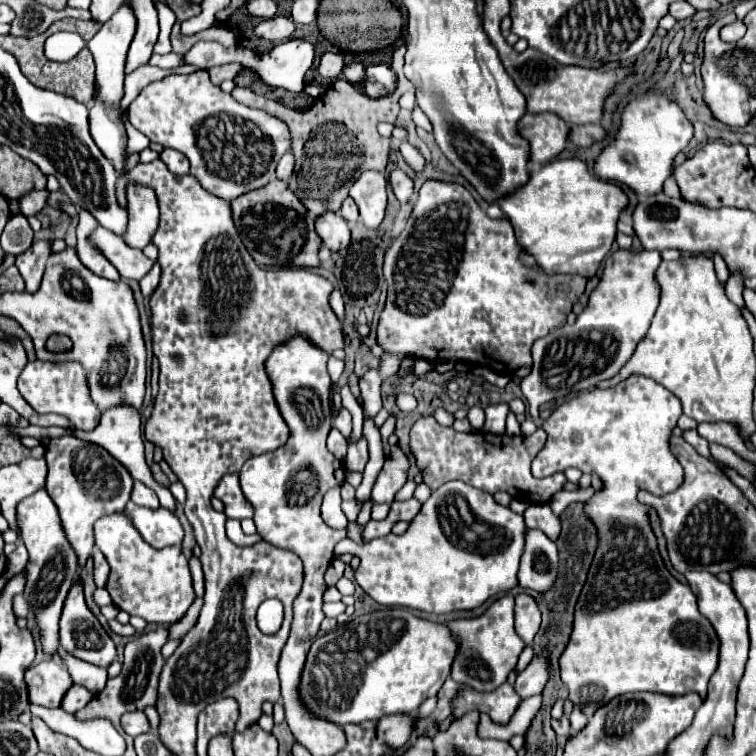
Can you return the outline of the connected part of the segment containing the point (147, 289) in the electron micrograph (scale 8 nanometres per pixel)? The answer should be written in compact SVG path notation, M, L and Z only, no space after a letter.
M155 264L155 268L151 268L149 274L145 274L139 282L141 282L141 292L143 292L143 296L151 296L151 292L155 290L155 286L157 286L157 282L159 282L159 266Z

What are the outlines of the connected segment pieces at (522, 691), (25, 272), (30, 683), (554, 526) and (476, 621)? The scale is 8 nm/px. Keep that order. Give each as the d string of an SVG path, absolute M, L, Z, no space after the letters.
M543 654L539 658L533 658L531 664L517 676L515 692L519 694L519 698L541 694L547 680L549 680L549 664L547 664L547 656Z
M51 240L35 242L31 248L27 248L25 252L21 252L17 256L15 266L21 270L27 292L37 292L39 290L39 284L41 284L45 264L47 264L49 256L51 256Z
M45 660L37 666L27 668L25 684L29 694L29 704L41 704L47 708L57 708L67 688L73 684L67 668L55 660Z
M531 504L525 512L523 512L525 524L527 528L539 528L543 530L551 540L555 540L559 536L559 528L561 522L559 518L551 512L549 504Z
M505 594L503 598L495 600L481 616L457 618L445 624L451 628L451 636L455 636L455 642L459 644L455 664L451 666L451 678L481 692L501 686L507 680L507 674L515 668L521 650L525 648L525 642L515 634L513 628L513 596Z

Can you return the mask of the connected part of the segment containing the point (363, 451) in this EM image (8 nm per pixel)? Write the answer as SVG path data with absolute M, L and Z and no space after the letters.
M364 437L356 443L349 445L345 464L352 471L363 472L369 459L367 440Z

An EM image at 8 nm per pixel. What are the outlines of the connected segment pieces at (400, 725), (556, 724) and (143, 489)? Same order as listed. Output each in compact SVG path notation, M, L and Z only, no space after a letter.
M391 714L377 722L379 740L389 748L405 748L409 742L409 732L413 728L413 714Z
M562 717L559 720L552 719L551 720L551 726L557 736L565 736L565 738L569 738L571 736L571 727L570 722L566 717Z
M139 480L133 482L131 502L137 504L137 506L151 508L151 510L157 510L157 508L159 508L159 498L157 498L157 494L155 494L151 488L147 488L143 482L139 482Z

